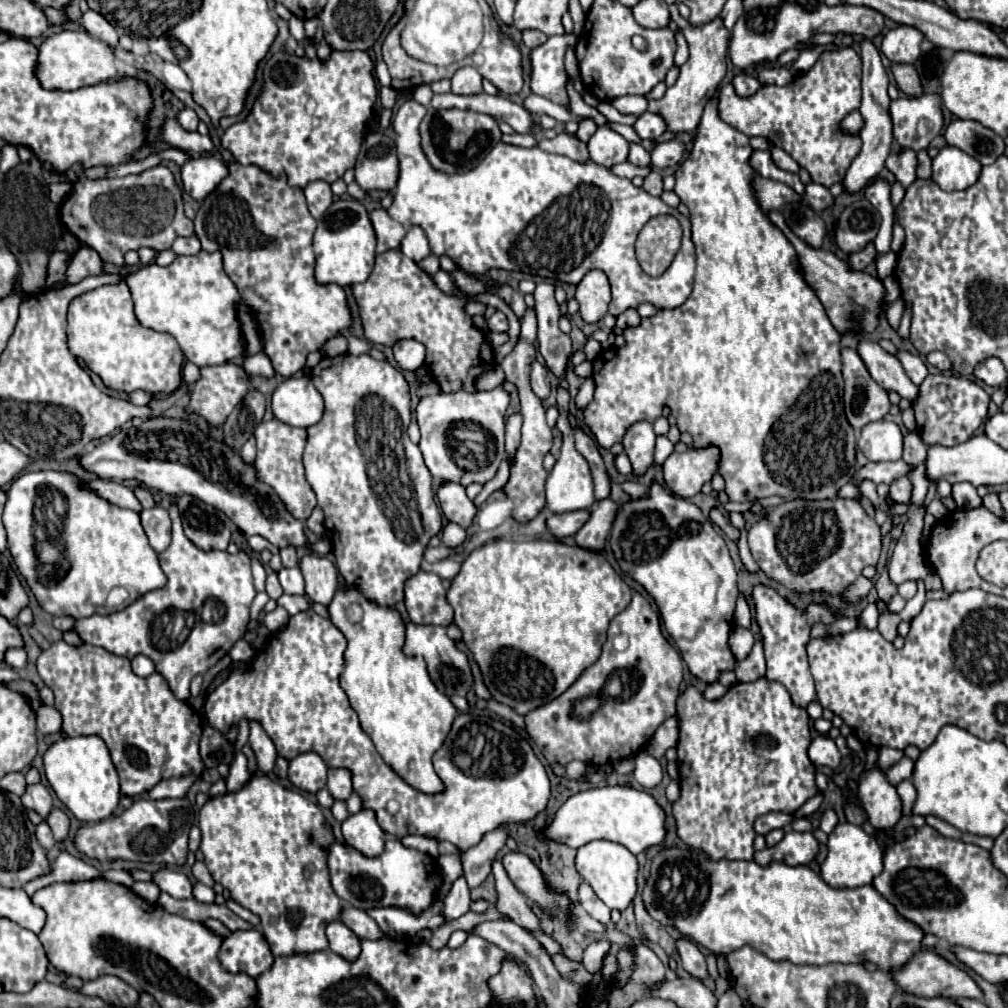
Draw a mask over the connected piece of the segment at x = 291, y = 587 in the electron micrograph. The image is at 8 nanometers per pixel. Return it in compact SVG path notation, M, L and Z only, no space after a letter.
M298 566L282 568L278 572L278 578L280 578L280 584L282 584L282 588L284 588L286 594L305 595L305 581L302 572L298 570Z

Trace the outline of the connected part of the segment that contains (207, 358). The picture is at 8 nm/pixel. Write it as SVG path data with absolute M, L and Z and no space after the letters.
M200 250L194 256L178 256L170 266L162 268L158 264L142 266L138 272L132 272L126 276L126 284L130 288L132 300L134 300L134 314L138 322L146 328L168 332L176 338L180 344L184 356L194 362L196 366L218 366L224 364L244 352L242 332L238 326L238 290L234 290L234 282L226 278L226 272L222 270L222 256L220 254L206 254Z

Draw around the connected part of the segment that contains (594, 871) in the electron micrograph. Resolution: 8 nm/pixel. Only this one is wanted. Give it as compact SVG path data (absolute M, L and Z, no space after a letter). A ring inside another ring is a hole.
M594 840L578 848L576 852L576 870L582 876L584 882L592 886L596 896L610 908L610 910L624 910L632 904L632 898L636 894L636 874L638 874L638 862L636 856L630 854L624 846L618 846L616 842L606 840Z

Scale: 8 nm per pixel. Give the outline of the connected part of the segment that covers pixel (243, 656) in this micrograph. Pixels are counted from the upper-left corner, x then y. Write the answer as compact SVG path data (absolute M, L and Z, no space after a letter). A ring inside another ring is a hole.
M240 638L234 646L232 646L232 650L230 650L230 658L234 660L234 662L248 662L250 658L252 658L252 654L254 654L254 650L250 648L250 644L244 640L244 638Z

